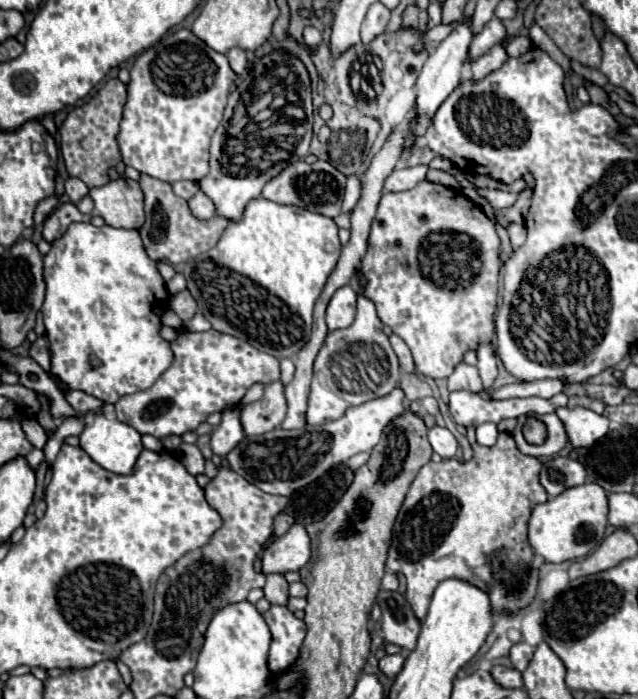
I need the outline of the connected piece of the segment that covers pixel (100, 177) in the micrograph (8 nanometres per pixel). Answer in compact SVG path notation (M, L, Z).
M111 78L87 104L73 108L61 126L61 154L69 176L77 176L89 188L99 188L109 182L109 168L121 162L117 148L117 132L127 100L127 86L119 78Z

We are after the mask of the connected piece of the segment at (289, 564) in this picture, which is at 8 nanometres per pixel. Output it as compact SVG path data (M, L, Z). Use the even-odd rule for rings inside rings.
M295 522L287 534L273 540L263 552L263 572L299 570L309 560L309 534L305 526Z

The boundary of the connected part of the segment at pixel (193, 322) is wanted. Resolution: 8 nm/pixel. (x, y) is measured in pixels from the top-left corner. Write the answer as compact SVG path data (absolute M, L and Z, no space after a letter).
M197 312L187 324L185 324L185 330L189 332L207 332L211 328L211 324L205 320L205 316L201 316L201 312Z

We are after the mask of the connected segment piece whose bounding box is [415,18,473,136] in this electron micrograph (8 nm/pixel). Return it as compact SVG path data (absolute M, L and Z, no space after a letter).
M465 18L457 24L457 28L453 28L453 32L437 46L437 50L433 54L429 54L419 78L417 78L417 110L419 110L419 118L417 118L417 126L415 126L415 134L423 136L427 126L431 124L431 116L435 114L435 110L443 104L443 100L459 86L461 82L461 68L467 60L467 50L469 44L473 40L473 30L471 30L471 18Z

